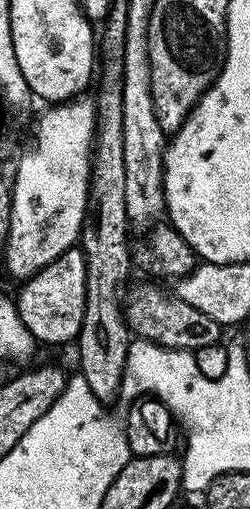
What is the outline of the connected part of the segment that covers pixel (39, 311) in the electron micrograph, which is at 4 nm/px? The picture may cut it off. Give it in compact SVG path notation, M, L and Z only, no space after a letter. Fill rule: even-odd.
M77 246L69 247L63 255L56 257L44 269L21 284L16 294L20 321L28 325L39 344L70 343L78 337L84 321L84 297L86 296L86 258Z

